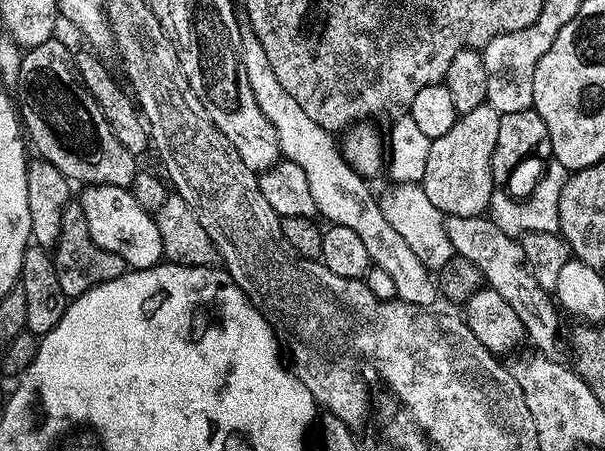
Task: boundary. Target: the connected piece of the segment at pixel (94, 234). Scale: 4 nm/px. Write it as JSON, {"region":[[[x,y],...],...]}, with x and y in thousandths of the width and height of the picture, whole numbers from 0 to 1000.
{"region":[[[144,410],[139,428],[127,437],[127,461],[137,470],[137,492],[147,503],[147,521],[160,548],[180,557],[187,565],[200,565],[217,596],[245,596],[271,576],[269,541],[263,492],[248,470],[235,463],[226,450],[215,417],[202,419],[192,410]]]}

